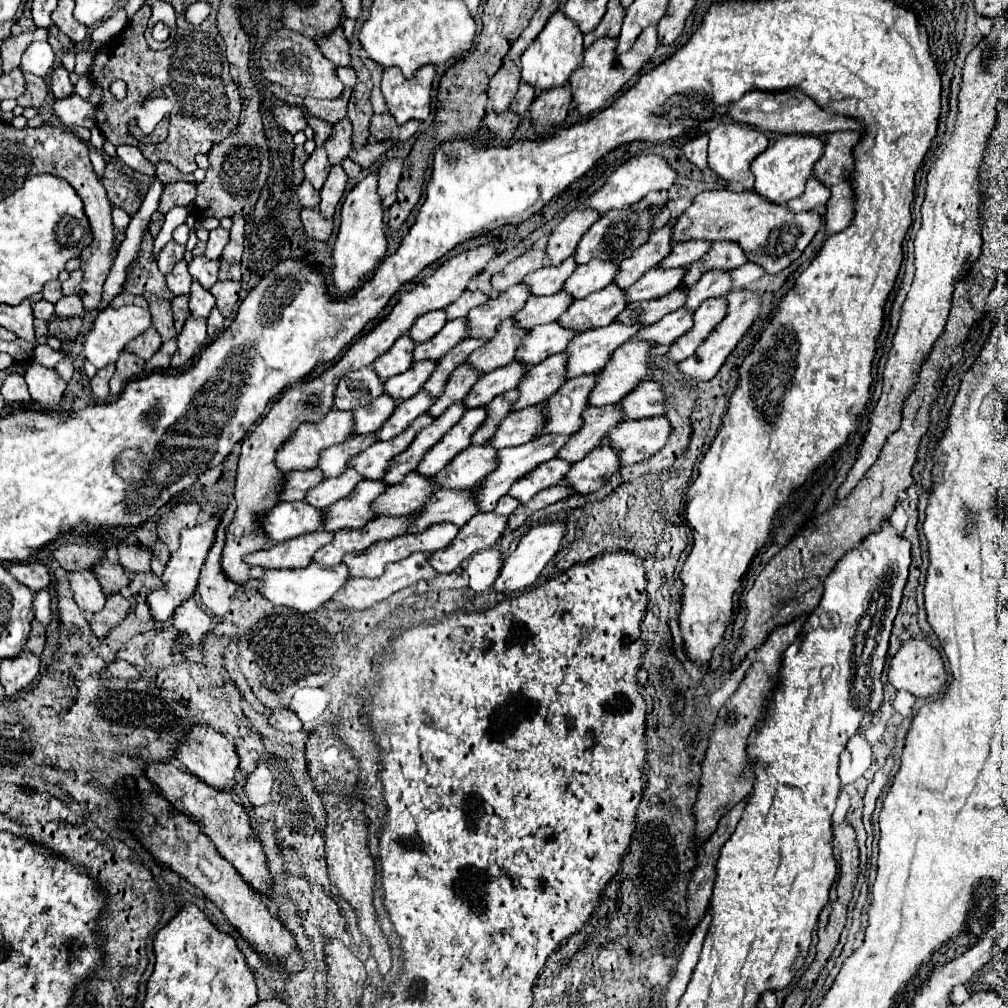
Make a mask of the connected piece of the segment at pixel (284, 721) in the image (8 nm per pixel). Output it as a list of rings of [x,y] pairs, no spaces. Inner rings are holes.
[[[283,709],[283,711],[279,711],[279,713],[271,713],[269,723],[271,723],[275,729],[283,731],[283,733],[301,731],[301,721],[299,721],[299,717],[297,717],[291,709]]]

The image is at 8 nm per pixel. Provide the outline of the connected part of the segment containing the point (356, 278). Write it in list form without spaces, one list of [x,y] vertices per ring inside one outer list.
[[[369,173],[361,179],[345,197],[341,207],[341,225],[337,243],[333,247],[333,281],[337,287],[339,297],[349,297],[359,281],[377,267],[377,263],[385,257],[387,251],[387,237],[385,237],[385,223],[383,223],[383,205],[381,197],[377,195],[377,173]]]

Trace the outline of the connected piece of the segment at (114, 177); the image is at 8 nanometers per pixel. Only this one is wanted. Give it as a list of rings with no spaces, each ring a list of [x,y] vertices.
[[[109,159],[107,161],[101,183],[107,189],[111,205],[125,209],[129,215],[135,215],[139,211],[139,207],[141,207],[139,189],[133,183],[133,179],[123,171],[121,159]]]

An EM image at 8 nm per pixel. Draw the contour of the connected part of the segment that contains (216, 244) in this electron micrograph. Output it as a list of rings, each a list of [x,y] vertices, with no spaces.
[[[219,227],[209,231],[209,241],[207,241],[207,249],[205,249],[205,257],[207,259],[219,259],[223,247],[229,243],[229,231]]]

